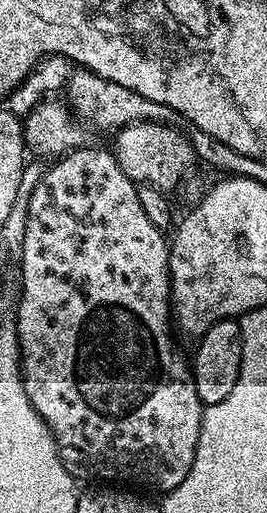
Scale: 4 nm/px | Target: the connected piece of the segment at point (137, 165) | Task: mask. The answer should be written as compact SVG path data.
M131 122L128 126L119 127L114 135L113 153L117 164L121 164L121 172L125 172L131 182L171 192L186 176L191 161L195 162L197 157L190 137L175 126L165 122Z

